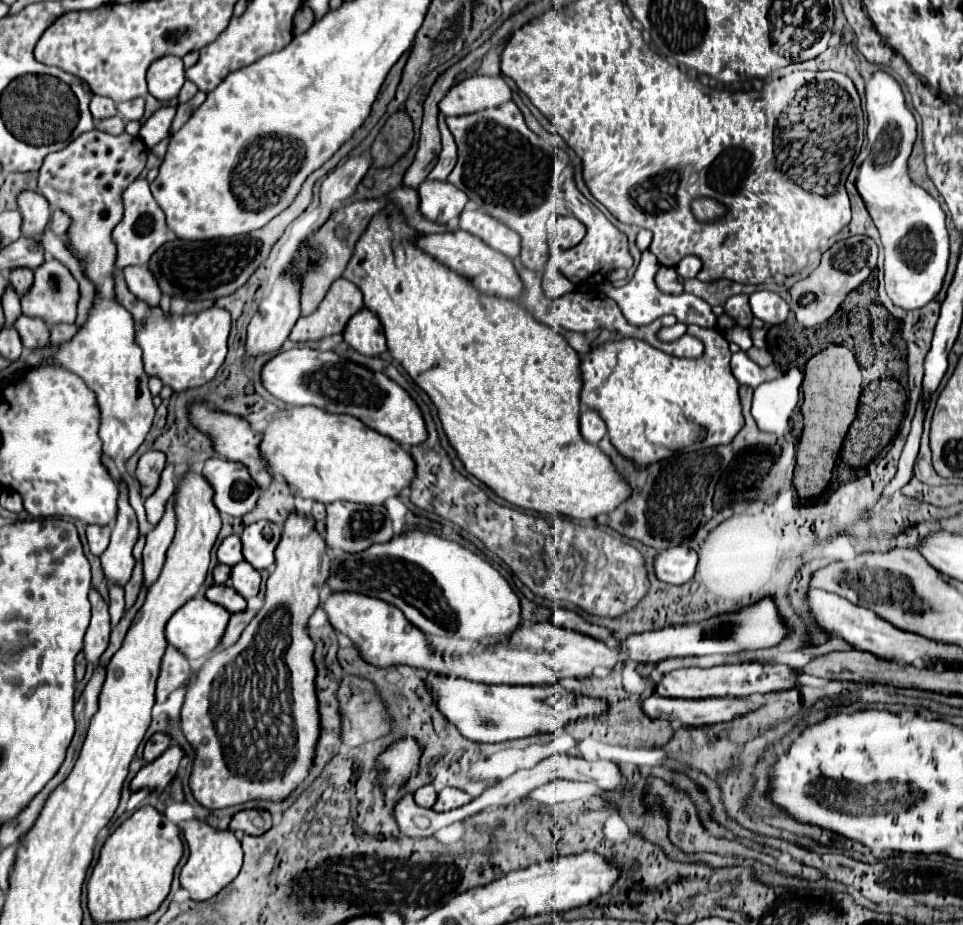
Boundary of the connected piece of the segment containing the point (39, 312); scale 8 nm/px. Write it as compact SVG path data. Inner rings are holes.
M59 261L41 263L35 269L35 283L33 283L31 291L27 291L25 297L21 297L23 315L39 317L49 327L53 327L57 323L75 323L77 303L79 303L79 285L77 285L75 277L71 275L71 271Z

